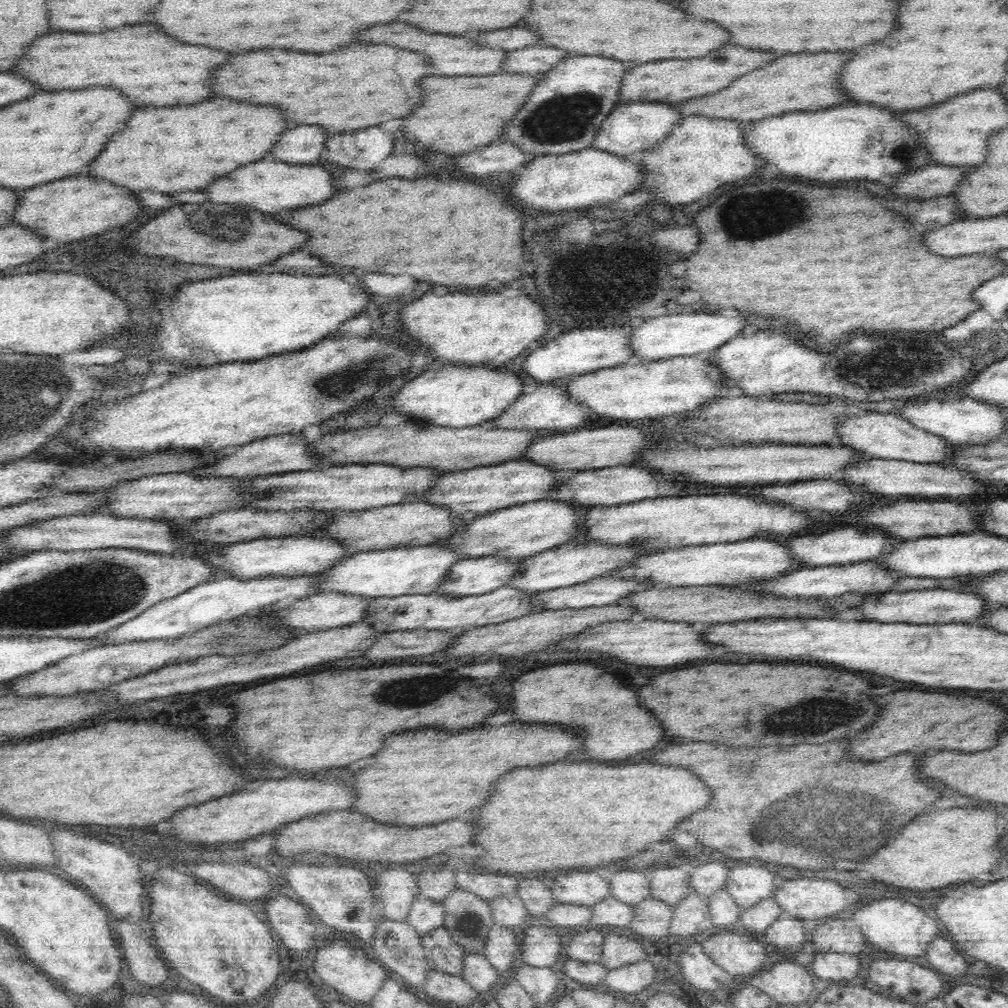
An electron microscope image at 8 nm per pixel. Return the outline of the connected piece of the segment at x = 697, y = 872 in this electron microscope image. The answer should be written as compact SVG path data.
M720 862L691 864L691 890L708 900L709 896L712 896L714 892L725 888L726 876L728 876L727 870L728 866L720 864Z

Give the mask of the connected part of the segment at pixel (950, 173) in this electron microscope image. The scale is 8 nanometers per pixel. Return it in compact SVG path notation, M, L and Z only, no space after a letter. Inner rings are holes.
M928 166L914 170L910 174L900 174L898 180L890 184L894 192L906 194L912 198L936 198L950 196L962 184L966 170L958 166ZM902 178L902 182L900 182Z

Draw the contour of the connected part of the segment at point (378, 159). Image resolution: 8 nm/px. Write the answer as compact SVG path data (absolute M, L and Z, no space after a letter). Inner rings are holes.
M378 126L358 130L352 134L330 136L324 144L324 156L356 170L376 170L386 158L393 155L396 136L384 132Z

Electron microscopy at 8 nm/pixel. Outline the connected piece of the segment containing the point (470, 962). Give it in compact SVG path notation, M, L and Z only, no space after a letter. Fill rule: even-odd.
M478 951L463 952L460 975L476 992L490 990L498 980L496 969L488 962L485 954Z

